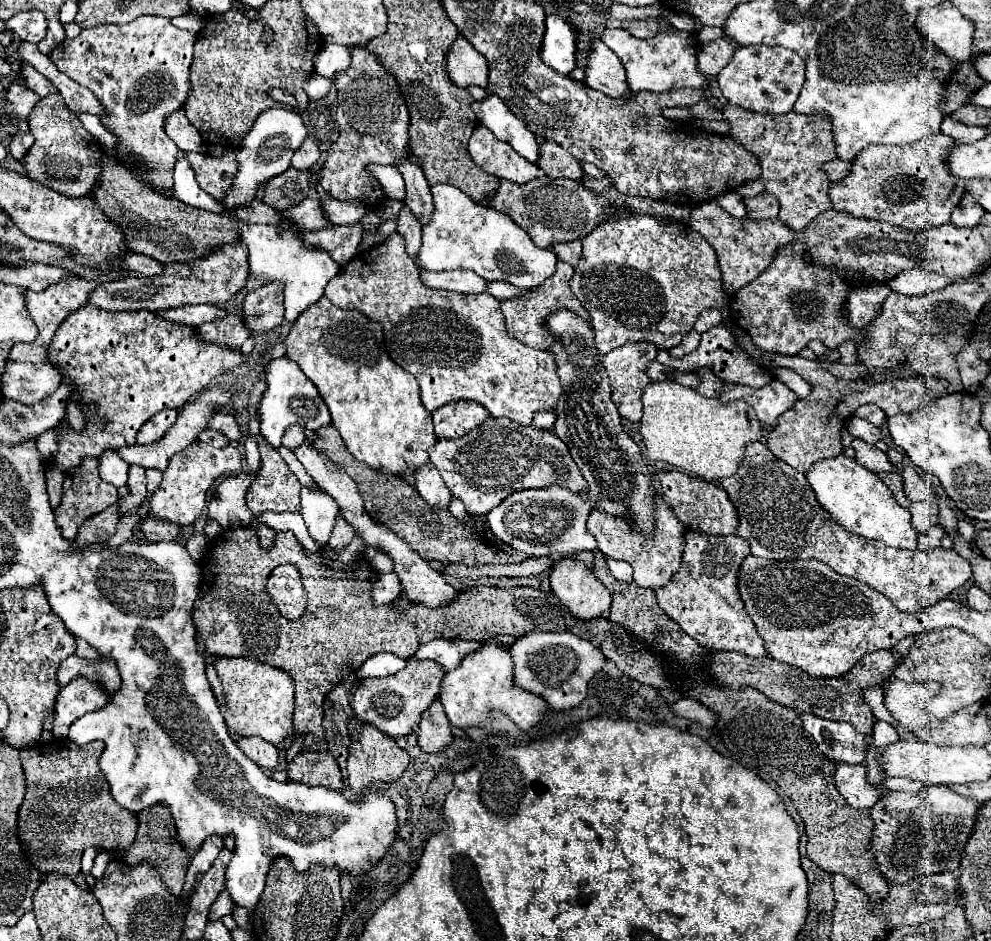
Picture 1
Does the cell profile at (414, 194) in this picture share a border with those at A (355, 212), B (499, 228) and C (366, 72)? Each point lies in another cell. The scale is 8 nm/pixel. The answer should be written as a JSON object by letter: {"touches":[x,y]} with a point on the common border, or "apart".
{"A":"apart","B":{"touches":[434,207]},"C":{"touches":[401,160]}}

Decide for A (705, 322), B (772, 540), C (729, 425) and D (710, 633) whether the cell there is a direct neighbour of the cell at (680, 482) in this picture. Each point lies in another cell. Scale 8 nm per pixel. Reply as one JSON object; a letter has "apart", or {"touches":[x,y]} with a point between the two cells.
{"A":"apart","B":{"touches":[731,504]},"C":{"touches":[701,478]},"D":{"touches":[709,533]}}

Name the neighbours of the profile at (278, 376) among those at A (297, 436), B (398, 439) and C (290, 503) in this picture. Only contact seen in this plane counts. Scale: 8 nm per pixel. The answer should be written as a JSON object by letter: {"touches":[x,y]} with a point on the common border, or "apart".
{"A":{"touches":[286,430]},"B":{"touches":[313,384]},"C":{"touches":[267,441]}}

